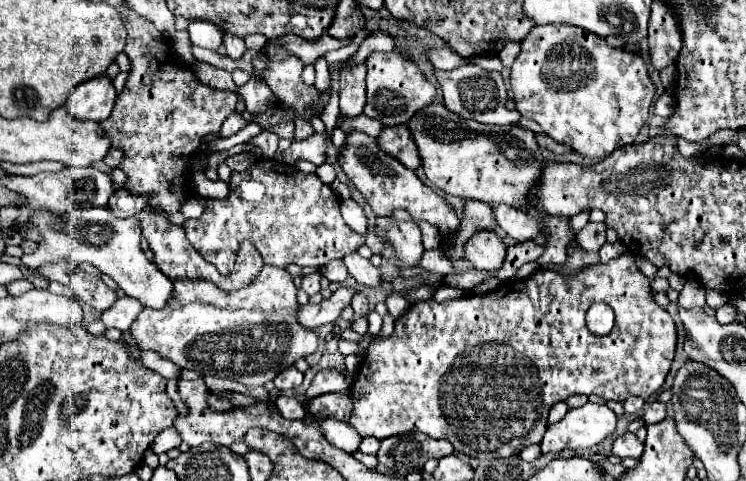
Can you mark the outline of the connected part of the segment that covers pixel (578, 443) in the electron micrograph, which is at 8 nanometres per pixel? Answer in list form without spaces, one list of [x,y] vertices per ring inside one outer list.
[[[588,402],[582,408],[570,408],[566,416],[550,424],[542,442],[540,452],[562,452],[564,448],[592,448],[616,430],[616,414],[604,404]]]

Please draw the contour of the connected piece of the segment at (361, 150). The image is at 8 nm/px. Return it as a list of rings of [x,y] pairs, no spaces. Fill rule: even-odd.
[[[348,132],[346,146],[342,150],[342,156],[338,156],[338,160],[350,182],[364,194],[376,216],[390,216],[398,208],[408,210],[414,216],[414,220],[428,220],[430,224],[434,224],[442,240],[450,242],[452,234],[456,232],[456,224],[460,222],[456,212],[430,186],[422,184],[420,178],[414,174],[414,170],[396,162],[396,158],[380,152],[378,142],[372,136],[360,132]]]

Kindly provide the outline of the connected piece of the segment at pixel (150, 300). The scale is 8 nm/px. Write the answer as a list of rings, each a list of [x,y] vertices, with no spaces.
[[[90,208],[80,210],[74,214],[40,214],[32,212],[30,222],[40,230],[44,236],[44,242],[40,248],[32,254],[22,258],[22,262],[30,268],[38,268],[44,262],[56,262],[60,258],[68,262],[90,262],[94,264],[102,274],[108,274],[116,284],[132,298],[142,302],[142,306],[162,310],[170,298],[174,298],[174,284],[156,270],[152,260],[146,260],[142,248],[140,248],[140,226],[136,218],[112,218],[106,208]]]

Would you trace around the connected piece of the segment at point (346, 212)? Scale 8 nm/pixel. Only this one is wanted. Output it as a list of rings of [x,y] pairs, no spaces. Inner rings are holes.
[[[352,198],[350,200],[342,200],[342,216],[346,220],[346,224],[358,232],[358,234],[366,234],[368,232],[368,220],[366,214],[362,210],[360,204],[356,204]]]

